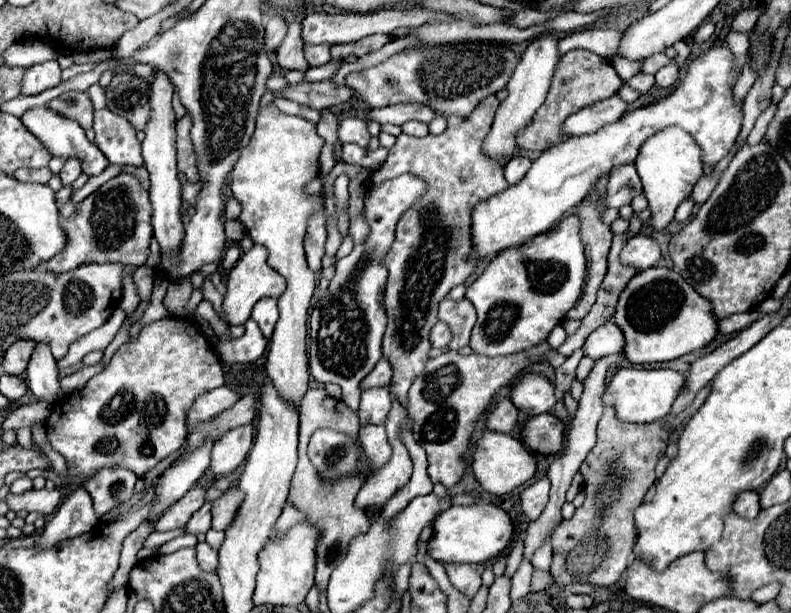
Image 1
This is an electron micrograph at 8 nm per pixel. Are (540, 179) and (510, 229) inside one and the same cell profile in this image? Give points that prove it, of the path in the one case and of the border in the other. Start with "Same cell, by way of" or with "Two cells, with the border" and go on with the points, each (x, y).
Same cell, by way of (518, 216)

